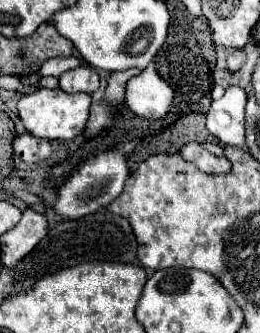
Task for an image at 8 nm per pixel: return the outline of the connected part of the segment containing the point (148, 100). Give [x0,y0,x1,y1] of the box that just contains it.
[125,65,173,119]

